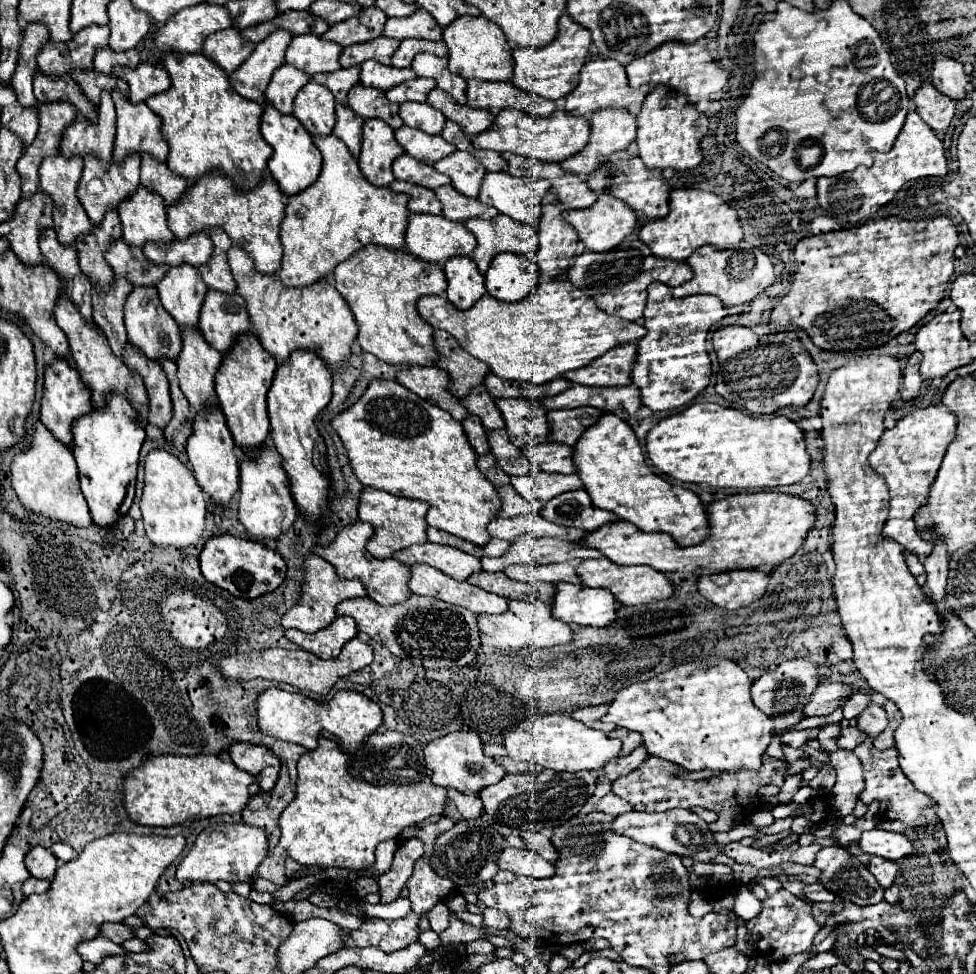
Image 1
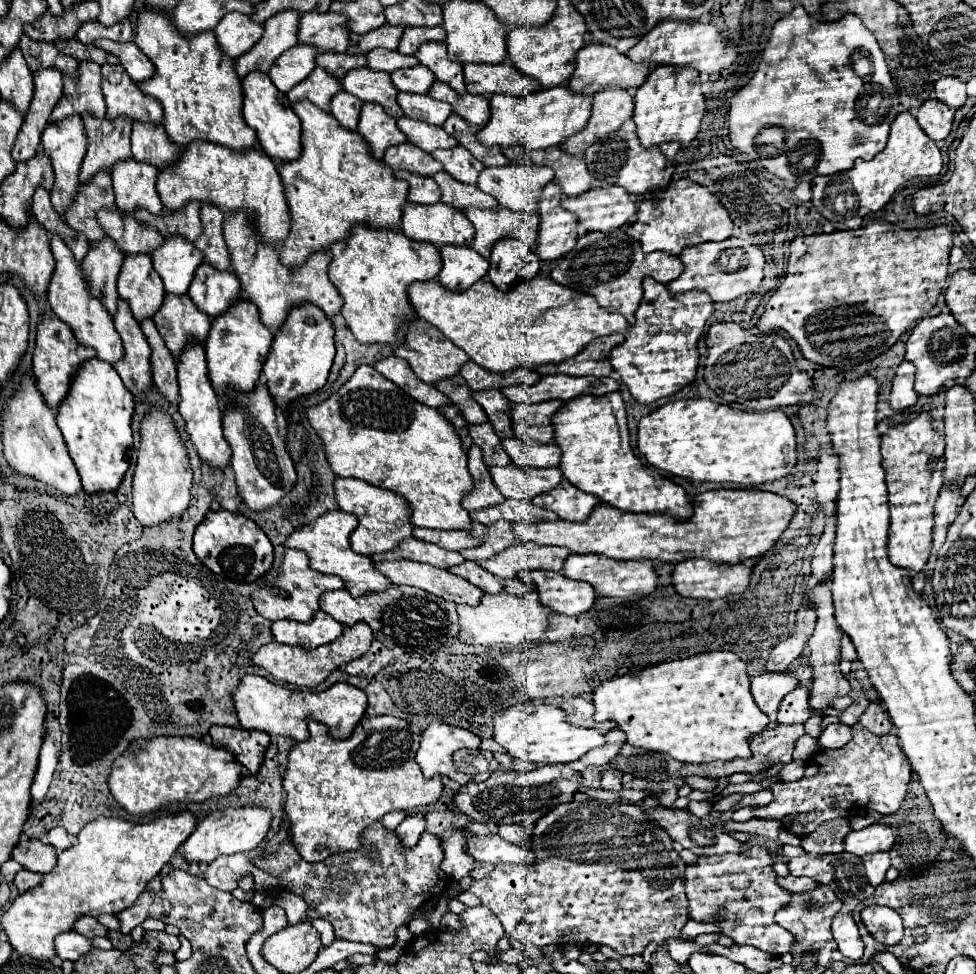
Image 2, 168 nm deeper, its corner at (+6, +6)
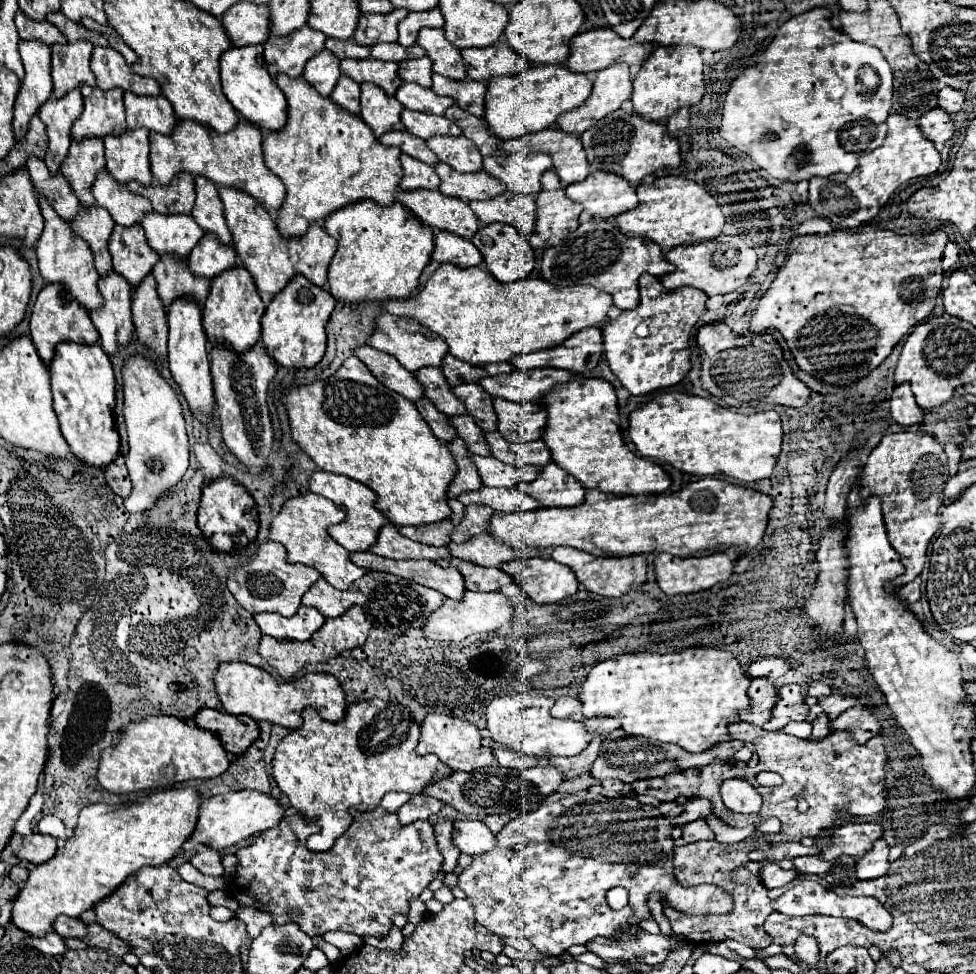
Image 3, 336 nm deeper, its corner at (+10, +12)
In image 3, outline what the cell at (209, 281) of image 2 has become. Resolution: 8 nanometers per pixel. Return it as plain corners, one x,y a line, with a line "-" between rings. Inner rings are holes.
204,234
190,252
188,264
194,274
212,280
218,272
236,266
236,252
232,244
222,244
216,234

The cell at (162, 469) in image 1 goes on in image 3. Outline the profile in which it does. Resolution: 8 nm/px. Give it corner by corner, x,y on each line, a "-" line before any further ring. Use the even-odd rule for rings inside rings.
130,356
122,366
124,378
124,420
128,430
130,452
126,466
134,484
132,494
124,500
128,512
142,512
154,506
158,496
164,496
174,484
178,484
188,470
188,436
178,402
172,386
162,378
156,364
144,356

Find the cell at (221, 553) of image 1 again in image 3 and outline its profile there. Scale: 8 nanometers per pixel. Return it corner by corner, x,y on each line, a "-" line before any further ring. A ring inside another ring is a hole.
220,476
212,480
210,484
202,486
202,502
198,508
198,526
202,526
202,532
206,538
210,538
210,544
214,550
230,550
238,552
246,548
250,542
254,542
258,534
258,518
256,518
256,502
252,494
238,484
234,478

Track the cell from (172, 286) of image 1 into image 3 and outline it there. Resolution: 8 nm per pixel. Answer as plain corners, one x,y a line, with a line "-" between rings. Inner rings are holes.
154,210
142,218
142,228
158,254
170,252
178,258
186,258
204,234
190,214
158,214

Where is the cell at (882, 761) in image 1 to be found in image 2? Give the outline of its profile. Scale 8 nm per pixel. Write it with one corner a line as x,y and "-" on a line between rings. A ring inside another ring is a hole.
852,726
854,738
838,750
820,750
806,762
804,778
790,784
774,784
772,804
754,812
755,818
777,819
786,826
786,830
796,836
808,836
822,822
848,816
848,810
854,806
854,800
870,810
880,814
894,814
904,804
908,786
912,782
912,770
898,746
896,736
874,736
866,728

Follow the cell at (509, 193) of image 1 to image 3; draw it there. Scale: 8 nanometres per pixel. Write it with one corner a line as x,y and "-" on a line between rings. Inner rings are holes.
516,152
484,158
484,170
504,182
506,190
528,196
540,192
540,176
550,168
552,158
542,152

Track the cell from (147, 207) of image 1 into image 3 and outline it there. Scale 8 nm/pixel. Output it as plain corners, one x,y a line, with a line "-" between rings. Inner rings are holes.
146,128
126,130
118,136
108,134
104,138
106,146
106,170
122,184
138,180
144,186
152,184
150,172
150,142

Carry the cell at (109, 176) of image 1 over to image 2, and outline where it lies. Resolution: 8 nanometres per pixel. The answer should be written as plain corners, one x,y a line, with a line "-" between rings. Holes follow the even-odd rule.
86,116
84,130
88,138
88,150
80,168
80,184
88,184
98,172
110,172
110,168
120,162
120,160
130,160
130,130
132,124
130,120
118,120
118,124
110,124
106,118
104,120
94,120
94,116

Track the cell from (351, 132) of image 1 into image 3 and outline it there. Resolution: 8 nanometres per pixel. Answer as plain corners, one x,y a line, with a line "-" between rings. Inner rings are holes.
340,76
340,80
338,80
336,88
332,90
330,98
338,106
342,106
344,110
348,110
352,114
358,114
360,112
360,106
358,106
360,104
360,84
354,82
348,76

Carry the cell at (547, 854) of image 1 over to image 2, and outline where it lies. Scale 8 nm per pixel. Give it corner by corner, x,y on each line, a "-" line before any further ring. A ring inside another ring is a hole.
522,824
500,826
500,828
498,828
498,834
500,834
504,840
508,840
508,842
512,842
512,844
516,844
516,846
522,846
526,840
530,840
530,828
522,826

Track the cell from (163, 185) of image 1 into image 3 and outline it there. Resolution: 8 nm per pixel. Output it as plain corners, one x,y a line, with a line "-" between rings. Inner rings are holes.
124,92
126,122
128,128
148,128
160,134
170,134
176,126
176,116
172,104
160,96
140,96
134,92

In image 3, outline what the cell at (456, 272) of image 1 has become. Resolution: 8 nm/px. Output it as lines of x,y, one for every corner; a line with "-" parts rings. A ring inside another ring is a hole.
440,230
434,236
434,252
432,258
436,262
450,262
462,268
478,266
482,262
482,256
478,254
478,248
462,236
456,236
452,232

